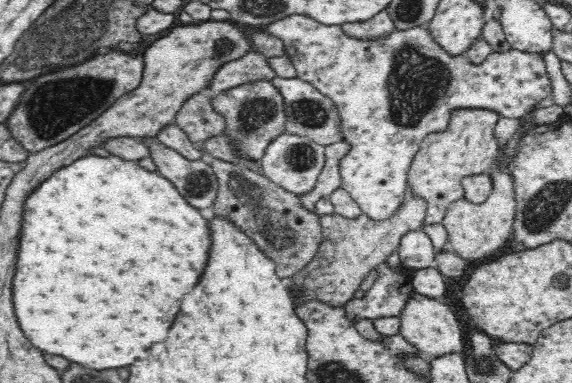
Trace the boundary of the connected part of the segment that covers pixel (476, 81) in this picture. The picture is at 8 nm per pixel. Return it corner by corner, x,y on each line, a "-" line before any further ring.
286,16
272,24
266,26
266,30
272,36
276,36
282,40
287,50
287,55
294,64
297,71
297,77
312,83
318,91
334,101
337,106
339,117
341,118
341,130
343,142
348,144
349,149
346,154
340,159
339,173
341,176
341,187
348,191
348,194
360,205
362,213
368,215
371,219
387,219
399,207
399,204
404,201
403,196
408,186
408,174
414,160
417,150
420,148
420,143
431,135
432,132
442,132
446,130
452,111
457,108
487,108
496,111
506,118
524,119
541,105
551,102
552,97
552,80
550,74
546,70
546,64
541,54
535,52
522,52
521,50
510,47
503,51
492,51
480,64
475,64
469,60
465,53
460,53
458,56
452,56
440,43
436,42
430,28
427,25
418,25
414,28
394,28
392,32
380,36
380,38
362,38
359,40
354,36
349,36
344,32
341,26
324,26
308,16

